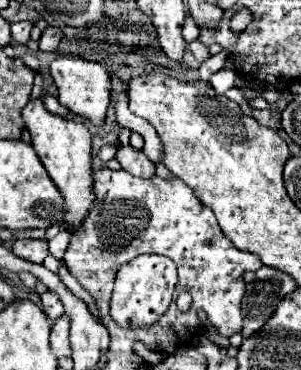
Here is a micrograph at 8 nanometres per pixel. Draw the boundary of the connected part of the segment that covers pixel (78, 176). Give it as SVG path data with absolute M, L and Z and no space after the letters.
M41 99L29 101L27 107L23 109L23 119L25 127L31 133L31 143L47 169L51 181L59 185L59 193L65 199L65 213L63 213L63 223L65 229L75 233L79 225L83 225L91 205L95 203L95 193L93 193L93 155L91 155L91 133L83 123L67 121L59 115L53 115L45 109Z

